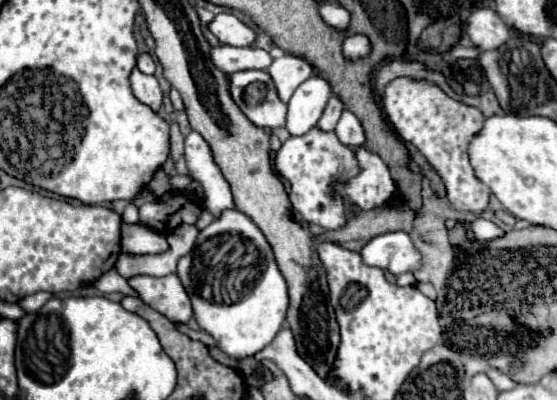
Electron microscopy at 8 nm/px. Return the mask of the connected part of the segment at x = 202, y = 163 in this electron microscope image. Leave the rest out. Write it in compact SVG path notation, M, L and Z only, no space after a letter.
M189 132L185 136L185 160L191 178L197 180L203 188L201 206L207 212L219 218L223 210L235 208L231 188L227 186L227 180L223 178L219 166L213 160L211 148L199 132Z

